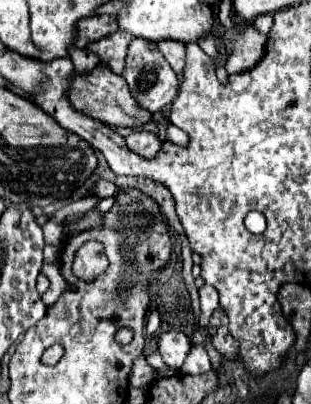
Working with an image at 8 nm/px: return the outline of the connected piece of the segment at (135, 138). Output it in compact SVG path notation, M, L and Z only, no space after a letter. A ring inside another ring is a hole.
M144 129L132 131L132 133L126 137L126 143L128 143L128 147L130 147L134 153L138 153L138 155L142 155L142 157L146 157L146 159L154 157L154 155L158 153L160 145L162 145L162 141L160 141L158 135L150 133L150 131L144 131Z

